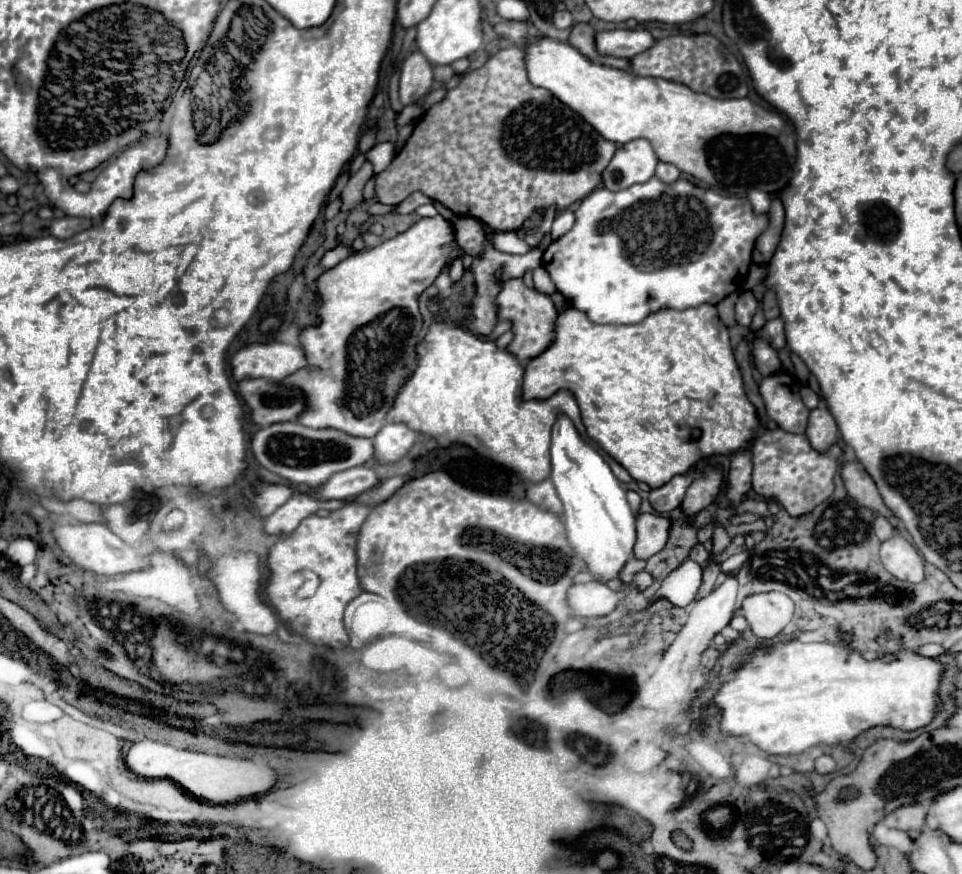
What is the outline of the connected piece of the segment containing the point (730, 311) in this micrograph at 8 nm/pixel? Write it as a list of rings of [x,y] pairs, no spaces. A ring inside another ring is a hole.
[[[732,292],[732,294],[726,296],[722,302],[716,304],[718,314],[720,314],[720,320],[722,320],[728,328],[732,328],[732,326],[736,324],[736,320],[734,320],[734,304],[736,304],[736,300],[738,300],[738,292]]]

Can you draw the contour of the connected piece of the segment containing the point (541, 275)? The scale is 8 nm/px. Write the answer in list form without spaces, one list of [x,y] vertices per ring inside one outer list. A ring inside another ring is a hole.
[[[542,266],[534,270],[534,276],[532,276],[532,280],[534,280],[534,288],[536,288],[538,292],[544,292],[544,294],[556,292],[556,288],[554,288],[554,282],[550,280],[548,272],[546,272]]]

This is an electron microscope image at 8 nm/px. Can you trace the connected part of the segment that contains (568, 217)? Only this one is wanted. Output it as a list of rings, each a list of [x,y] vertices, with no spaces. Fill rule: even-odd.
[[[572,210],[560,212],[552,224],[552,238],[556,240],[556,238],[564,236],[572,226],[574,226],[574,212]]]

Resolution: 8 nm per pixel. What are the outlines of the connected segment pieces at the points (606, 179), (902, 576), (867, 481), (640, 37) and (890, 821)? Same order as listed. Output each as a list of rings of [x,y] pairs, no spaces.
[[[632,140],[616,150],[602,172],[604,188],[618,192],[632,184],[642,184],[654,176],[658,158],[648,140]]]
[[[894,536],[886,542],[882,542],[880,560],[882,560],[884,568],[898,580],[906,580],[906,582],[924,580],[922,556],[904,536]]]
[[[856,460],[846,462],[842,466],[842,480],[844,480],[844,486],[846,486],[850,498],[854,498],[864,508],[870,508],[874,514],[880,514],[880,516],[888,518],[888,522],[898,530],[898,518],[886,508],[874,480],[860,466],[860,462],[856,462]]]
[[[604,30],[596,34],[596,48],[602,56],[632,58],[654,44],[654,38],[646,30]]]
[[[910,804],[910,806],[902,806],[896,812],[888,814],[884,818],[884,824],[888,828],[896,828],[902,830],[910,836],[918,836],[918,832],[922,832],[922,828],[926,828],[926,808],[924,804]]]

